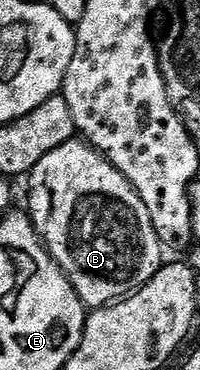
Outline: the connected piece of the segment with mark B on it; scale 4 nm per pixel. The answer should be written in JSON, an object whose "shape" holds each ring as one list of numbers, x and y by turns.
{"shape":[[75,138,56,146,28,174,30,197,25,207,39,240,46,246,47,252,62,268,76,294,87,309,104,308,121,300,127,294,143,288,152,279,164,263,164,249,148,218,148,206,136,194,136,190,126,181,124,174,116,170,85,140]]}

